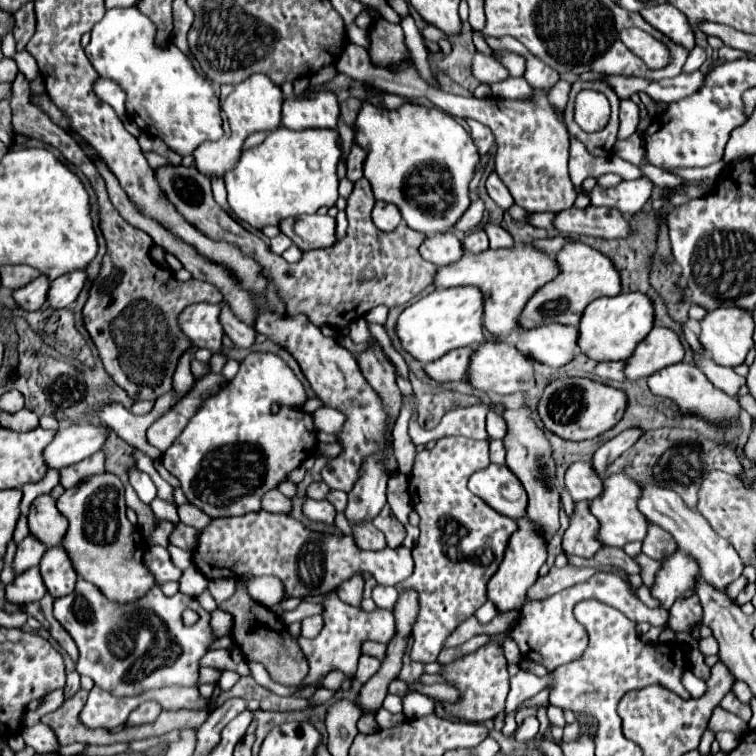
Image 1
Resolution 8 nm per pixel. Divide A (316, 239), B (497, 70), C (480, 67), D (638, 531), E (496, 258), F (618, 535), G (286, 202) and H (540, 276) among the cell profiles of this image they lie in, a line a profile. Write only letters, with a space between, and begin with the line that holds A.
A
B C
D F
E H
G

